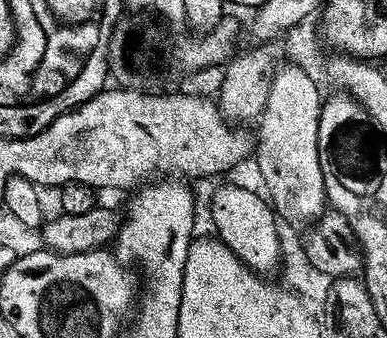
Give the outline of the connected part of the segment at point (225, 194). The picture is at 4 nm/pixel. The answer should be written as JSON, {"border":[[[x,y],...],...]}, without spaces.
{"border":[[[235,183],[219,186],[211,197],[211,221],[217,229],[215,233],[219,241],[239,260],[258,275],[270,275],[280,268],[282,252],[275,229],[274,208],[262,194],[259,195]]]}

